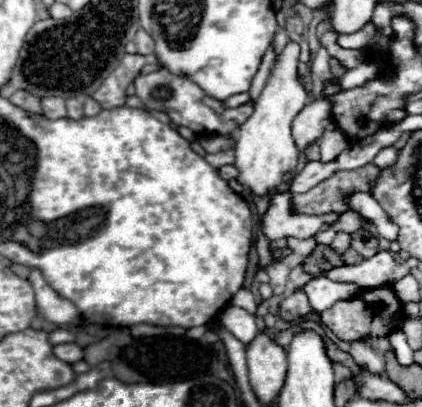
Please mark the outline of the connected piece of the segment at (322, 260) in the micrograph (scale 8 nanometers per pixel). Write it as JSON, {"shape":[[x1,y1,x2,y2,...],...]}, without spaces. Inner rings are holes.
{"shape":[[316,244,316,248,304,260,304,270,310,276,318,276,322,270,328,270,328,268,334,268,340,264,344,264,344,260,338,252,334,252,330,246]]}

